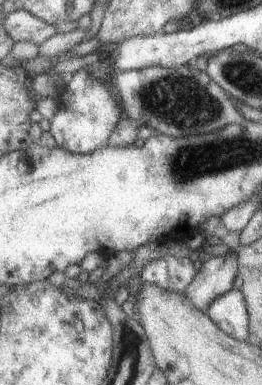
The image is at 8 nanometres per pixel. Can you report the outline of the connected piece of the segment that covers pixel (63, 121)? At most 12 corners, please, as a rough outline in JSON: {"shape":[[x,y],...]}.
{"shape":[[89,66],[69,76],[50,118],[59,147],[107,146],[124,110]]}

